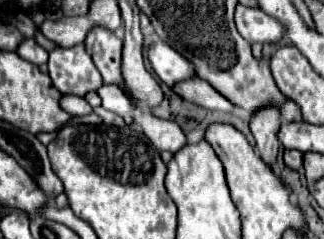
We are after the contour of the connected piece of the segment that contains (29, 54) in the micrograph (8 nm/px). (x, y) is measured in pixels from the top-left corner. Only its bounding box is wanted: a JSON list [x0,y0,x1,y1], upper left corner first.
[17,38,47,66]

